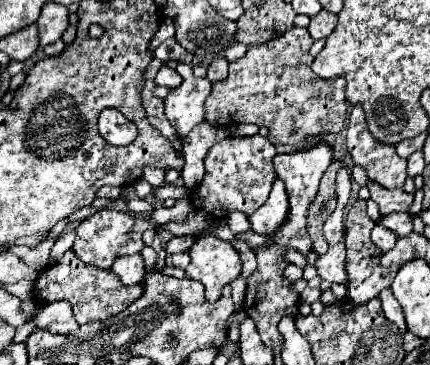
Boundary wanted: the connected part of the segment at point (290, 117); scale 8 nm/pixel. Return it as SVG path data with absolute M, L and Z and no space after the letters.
M292 26L288 32L284 32L280 38L250 44L246 54L230 64L230 72L224 80L212 84L212 92L206 100L206 122L212 126L228 126L228 124L256 124L270 130L272 138L276 138L278 144L300 144L308 138L322 136L322 134L338 134L344 128L344 120L348 114L348 104L344 100L344 88L346 80L338 78L334 82L322 80L312 72L312 36L306 28Z

